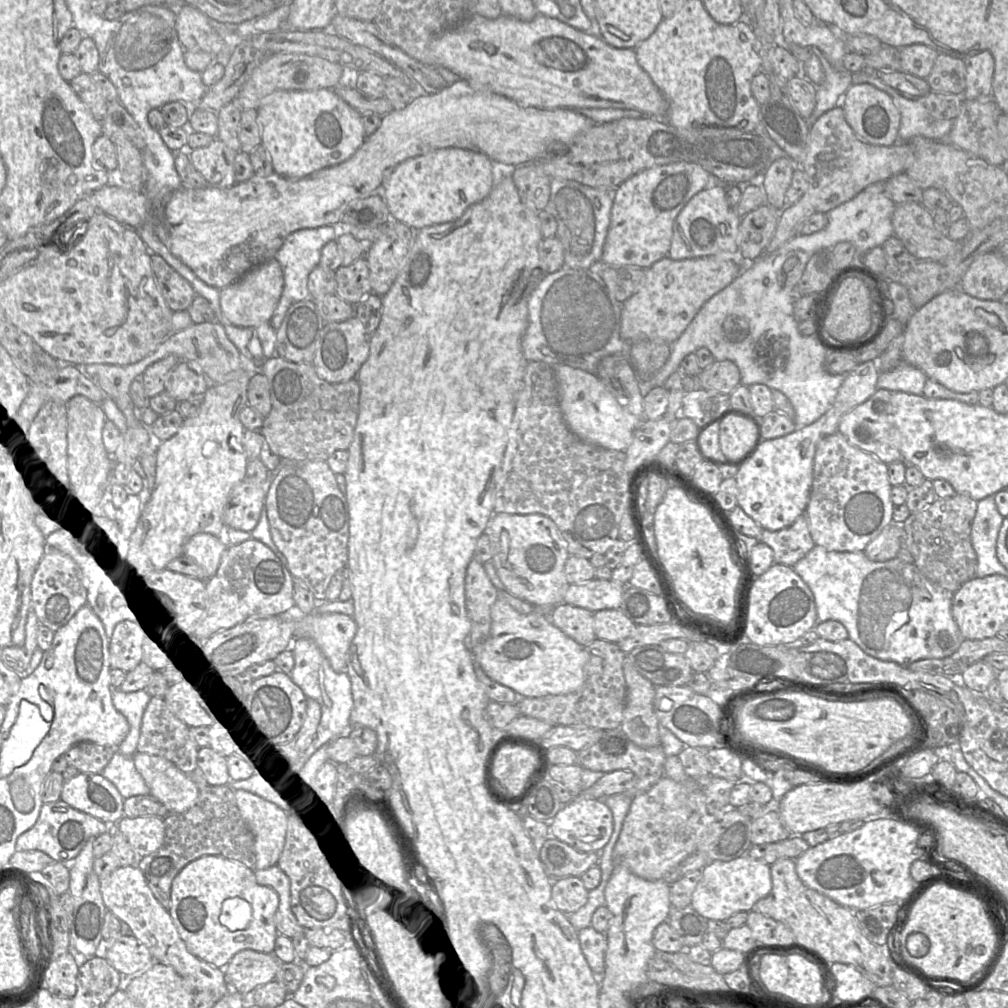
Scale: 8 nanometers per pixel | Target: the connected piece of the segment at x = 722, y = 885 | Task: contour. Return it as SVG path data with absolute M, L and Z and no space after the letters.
M747 854L729 861L710 861L701 870L701 879L691 897L690 906L707 920L724 921L738 912L750 912L754 904L766 897L772 888L770 865Z

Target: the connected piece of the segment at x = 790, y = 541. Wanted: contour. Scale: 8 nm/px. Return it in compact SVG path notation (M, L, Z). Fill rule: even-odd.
M805 513L783 529L763 529L758 540L772 548L774 562L792 567L816 545L811 537Z

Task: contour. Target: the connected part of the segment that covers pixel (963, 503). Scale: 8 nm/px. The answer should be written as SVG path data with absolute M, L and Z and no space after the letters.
M956 493L952 497L937 498L932 504L917 513L911 513L903 524L905 546L913 557L913 563L932 583L955 593L964 583L977 578L977 554L971 543L972 523L976 516L978 501L967 494Z

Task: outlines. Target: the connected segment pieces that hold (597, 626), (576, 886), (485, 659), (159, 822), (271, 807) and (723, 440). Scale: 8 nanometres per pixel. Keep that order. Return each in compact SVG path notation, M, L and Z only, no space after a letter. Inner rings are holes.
M603 609L594 612L594 633L597 638L618 643L635 629L632 622L620 609Z
M579 876L552 879L552 903L564 914L574 913L585 905L588 893Z
M500 598L491 608L488 638L471 652L492 680L510 687L518 697L569 694L579 690L586 680L588 655L584 646L556 627L549 616L537 612L521 614Z
M123 816L117 823L117 830L133 847L139 857L147 856L158 850L165 839L164 819L158 816Z
M235 790L234 795L254 836L255 869L277 865L285 844L287 809L246 790Z
M736 415L727 416L719 423L719 443L725 461L736 462L751 449L756 442L755 425Z

